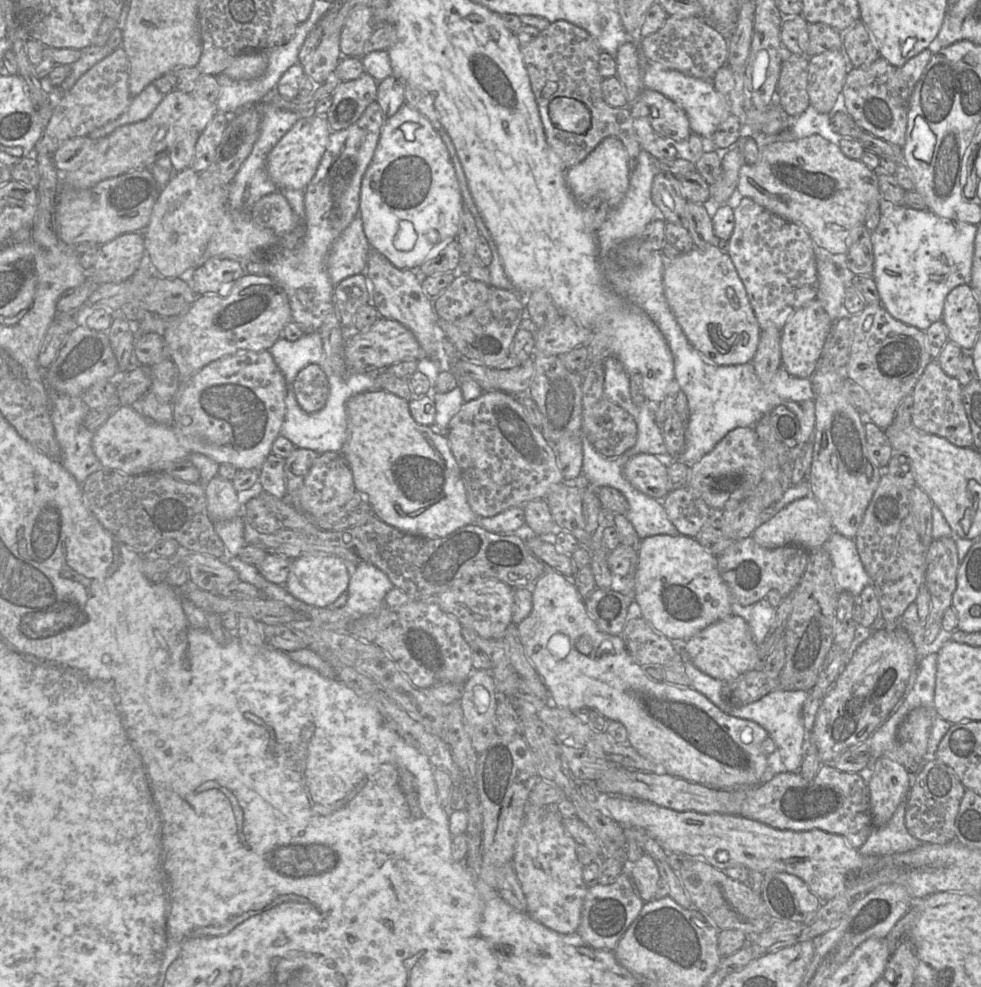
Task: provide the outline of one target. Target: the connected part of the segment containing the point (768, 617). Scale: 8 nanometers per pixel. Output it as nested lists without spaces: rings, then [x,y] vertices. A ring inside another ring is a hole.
[[[764,598],[750,606],[732,604],[732,615],[744,618],[750,626],[755,643],[759,646],[774,622],[776,609]]]

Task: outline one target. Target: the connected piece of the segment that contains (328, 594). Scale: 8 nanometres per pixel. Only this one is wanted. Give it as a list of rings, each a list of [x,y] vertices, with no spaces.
[[[307,554],[293,560],[284,586],[296,599],[315,607],[328,607],[348,590],[350,572],[344,560],[333,555]]]

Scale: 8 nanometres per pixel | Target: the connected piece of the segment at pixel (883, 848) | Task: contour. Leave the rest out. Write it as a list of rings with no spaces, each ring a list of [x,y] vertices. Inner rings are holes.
[[[903,801],[884,826],[873,827],[859,852],[865,856],[888,856],[906,853],[923,845],[907,831],[905,809],[906,803]]]

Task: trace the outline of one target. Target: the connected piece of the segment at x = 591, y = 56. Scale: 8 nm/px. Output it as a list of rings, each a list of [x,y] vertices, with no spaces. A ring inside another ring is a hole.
[[[559,20],[540,32],[538,37],[521,48],[532,91],[543,125],[546,141],[551,151],[559,158],[562,169],[582,162],[605,138],[616,137],[624,145],[629,158],[630,170],[642,150],[633,126],[629,106],[614,108],[603,99],[598,64],[602,52],[597,41],[584,29],[564,20]],[[557,97],[568,97],[582,102],[590,111],[591,126],[583,134],[575,134],[557,128],[549,117],[549,104]]]

